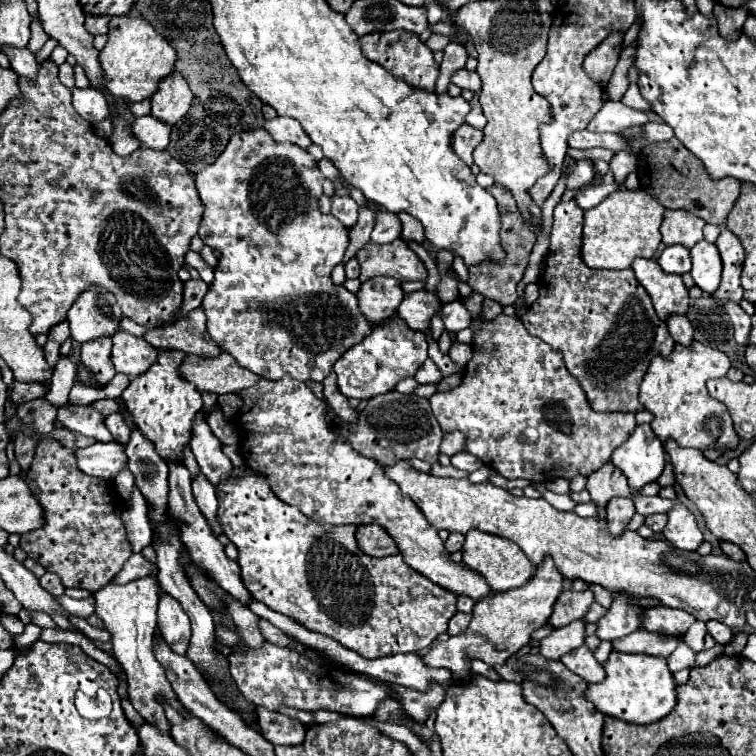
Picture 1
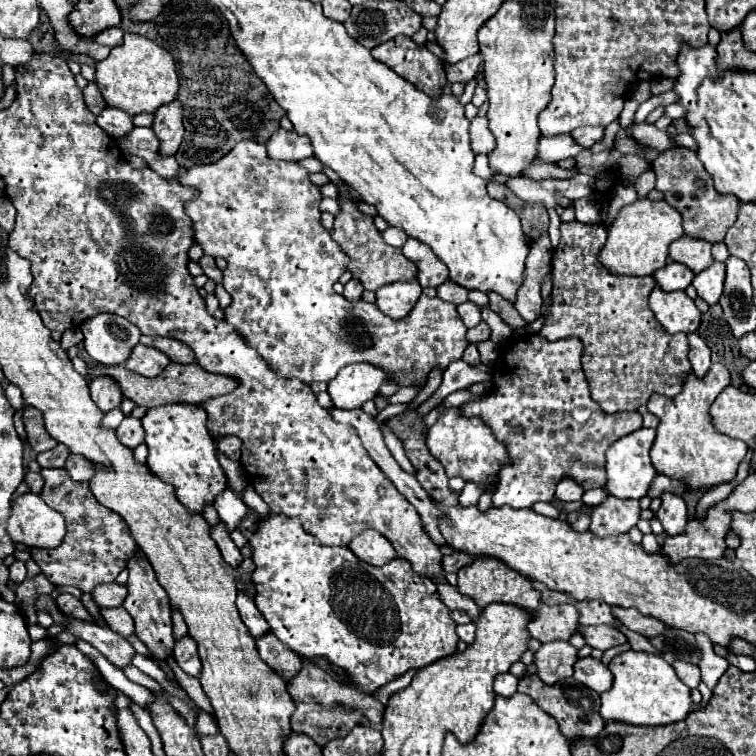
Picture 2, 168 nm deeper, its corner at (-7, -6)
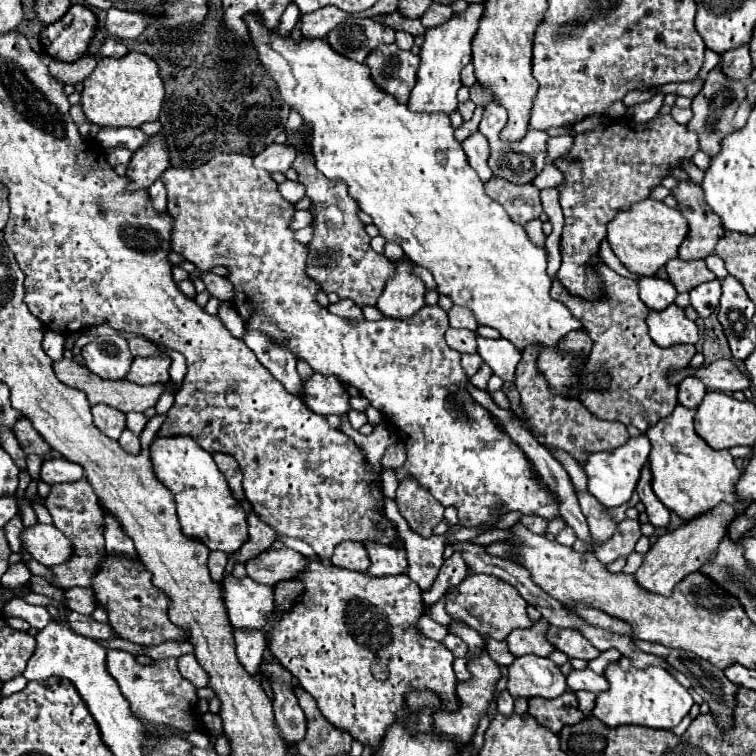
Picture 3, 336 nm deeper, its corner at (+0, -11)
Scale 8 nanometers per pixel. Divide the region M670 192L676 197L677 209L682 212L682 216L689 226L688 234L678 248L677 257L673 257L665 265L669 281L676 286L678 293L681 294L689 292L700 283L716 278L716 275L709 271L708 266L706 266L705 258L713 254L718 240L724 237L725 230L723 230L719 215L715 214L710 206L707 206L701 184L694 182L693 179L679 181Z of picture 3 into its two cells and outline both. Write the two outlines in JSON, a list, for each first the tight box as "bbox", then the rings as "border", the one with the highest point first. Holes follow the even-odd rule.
[{"bbox":[670,179,724,261],"border":[[[693,179],[679,181],[670,192],[676,197],[677,209],[689,226],[688,234],[678,248],[677,258],[686,261],[705,259],[713,254],[718,240],[724,237],[721,218],[707,206],[701,184]]]},{"bbox":[665,257,716,293],"border":[[[673,257],[666,263],[665,269],[668,279],[676,286],[678,293],[687,293],[706,281],[714,280],[716,275],[709,271],[705,259],[693,259],[686,261]]]}]

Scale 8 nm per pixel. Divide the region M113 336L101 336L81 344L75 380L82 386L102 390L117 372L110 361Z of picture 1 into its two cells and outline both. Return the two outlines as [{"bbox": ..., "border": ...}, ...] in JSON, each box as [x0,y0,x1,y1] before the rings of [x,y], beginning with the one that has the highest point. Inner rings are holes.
[{"bbox":[79,336,117,385],"border":[[[101,336],[81,344],[79,361],[93,371],[96,380],[106,385],[117,372],[110,361],[113,336]]]},{"bbox":[75,361,104,390],"border":[[[77,361],[75,363],[75,380],[78,382],[78,384],[82,384],[82,386],[89,386],[90,388],[95,388],[96,390],[102,390],[102,388],[104,388],[104,385],[100,384],[100,382],[96,380],[96,376],[94,376],[93,371],[90,371],[89,368],[86,368],[82,361]]]}]

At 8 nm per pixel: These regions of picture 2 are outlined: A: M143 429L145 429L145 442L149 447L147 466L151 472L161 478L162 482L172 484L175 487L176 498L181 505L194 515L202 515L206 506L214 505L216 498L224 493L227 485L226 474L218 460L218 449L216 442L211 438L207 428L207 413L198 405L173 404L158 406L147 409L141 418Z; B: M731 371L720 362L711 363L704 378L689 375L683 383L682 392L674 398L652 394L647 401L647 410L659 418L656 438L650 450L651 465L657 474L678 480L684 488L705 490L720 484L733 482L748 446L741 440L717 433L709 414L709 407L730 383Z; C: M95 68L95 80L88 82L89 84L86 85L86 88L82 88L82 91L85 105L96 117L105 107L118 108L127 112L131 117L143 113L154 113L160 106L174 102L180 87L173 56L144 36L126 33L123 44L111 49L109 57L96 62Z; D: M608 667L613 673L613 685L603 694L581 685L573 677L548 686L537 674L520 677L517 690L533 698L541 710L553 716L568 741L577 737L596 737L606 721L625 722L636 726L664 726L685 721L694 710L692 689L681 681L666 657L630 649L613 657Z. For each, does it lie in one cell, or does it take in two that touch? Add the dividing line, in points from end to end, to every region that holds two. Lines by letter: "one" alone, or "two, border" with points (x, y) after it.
A: one
B: one
C: two, border (94, 80), (100, 93), (106, 106)
D: two, border (600, 694), (599, 713), (605, 721)

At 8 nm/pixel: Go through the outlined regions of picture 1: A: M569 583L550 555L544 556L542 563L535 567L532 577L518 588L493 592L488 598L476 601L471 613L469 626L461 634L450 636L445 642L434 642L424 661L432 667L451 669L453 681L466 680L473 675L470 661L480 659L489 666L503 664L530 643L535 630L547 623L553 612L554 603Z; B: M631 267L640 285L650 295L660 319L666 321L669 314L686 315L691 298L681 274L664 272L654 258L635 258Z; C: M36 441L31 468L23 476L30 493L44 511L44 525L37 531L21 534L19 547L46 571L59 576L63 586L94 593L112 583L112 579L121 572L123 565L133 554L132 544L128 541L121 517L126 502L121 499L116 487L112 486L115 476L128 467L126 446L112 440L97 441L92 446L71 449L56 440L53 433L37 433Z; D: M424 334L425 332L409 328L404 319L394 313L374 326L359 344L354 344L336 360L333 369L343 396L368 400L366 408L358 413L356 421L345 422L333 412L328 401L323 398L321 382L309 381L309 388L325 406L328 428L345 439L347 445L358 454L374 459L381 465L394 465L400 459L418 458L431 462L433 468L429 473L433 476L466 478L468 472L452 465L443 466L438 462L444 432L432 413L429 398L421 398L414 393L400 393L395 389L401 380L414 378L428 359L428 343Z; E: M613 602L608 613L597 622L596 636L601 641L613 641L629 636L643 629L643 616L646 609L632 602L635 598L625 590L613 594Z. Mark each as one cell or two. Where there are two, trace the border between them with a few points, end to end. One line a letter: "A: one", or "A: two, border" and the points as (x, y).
A: one
B: one
C: two, border (77, 449), (77, 465), (84, 472), (102, 477), (111, 482)
D: two, border (394, 389), (373, 395), (367, 399)
E: one

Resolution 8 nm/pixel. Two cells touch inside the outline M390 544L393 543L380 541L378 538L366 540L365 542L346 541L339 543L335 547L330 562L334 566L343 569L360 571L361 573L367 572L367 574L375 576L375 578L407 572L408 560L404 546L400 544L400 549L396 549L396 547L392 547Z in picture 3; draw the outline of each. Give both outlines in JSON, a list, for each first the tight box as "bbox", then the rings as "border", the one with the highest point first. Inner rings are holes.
[{"bbox":[365,538,408,578],"border":[[[378,538],[366,540],[365,544],[371,561],[367,574],[378,578],[407,572],[408,560],[403,545],[400,544],[400,549],[396,549],[390,545],[392,542],[380,541]]]},{"bbox":[330,541,371,572],"border":[[[346,541],[335,547],[330,562],[343,569],[367,572],[371,561],[365,542]]]}]

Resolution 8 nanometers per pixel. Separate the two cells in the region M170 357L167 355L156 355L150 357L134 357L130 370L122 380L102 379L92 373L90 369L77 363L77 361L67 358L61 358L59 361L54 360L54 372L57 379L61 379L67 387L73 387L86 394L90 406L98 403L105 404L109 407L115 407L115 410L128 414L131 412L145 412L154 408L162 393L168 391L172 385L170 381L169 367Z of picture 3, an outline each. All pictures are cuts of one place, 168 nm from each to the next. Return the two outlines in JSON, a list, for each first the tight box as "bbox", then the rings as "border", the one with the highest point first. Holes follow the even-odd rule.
[{"bbox":[126,355,170,385],"border":[[[156,355],[150,357],[134,357],[130,370],[126,374],[127,381],[138,385],[163,383],[170,380],[169,367],[170,357],[167,355]]]},{"bbox":[54,357,172,414],"border":[[[65,357],[59,359],[59,361],[54,360],[54,372],[56,378],[61,379],[62,383],[66,384],[67,387],[73,387],[74,389],[82,391],[83,394],[86,394],[88,401],[90,401],[90,406],[102,403],[109,407],[115,407],[115,410],[122,411],[125,414],[145,412],[150,408],[154,408],[159,401],[158,399],[162,397],[162,393],[168,391],[172,385],[172,381],[170,380],[147,386],[132,383],[131,381],[127,381],[126,378],[122,380],[102,379],[92,373],[85,365],[77,363],[72,358],[67,359]]]}]

